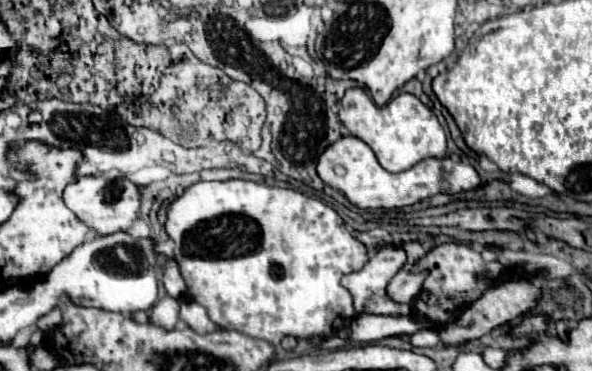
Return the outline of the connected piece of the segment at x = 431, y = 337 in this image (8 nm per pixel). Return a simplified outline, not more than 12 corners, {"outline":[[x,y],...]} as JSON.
{"outline":[[420,330],[408,338],[414,348],[440,344],[436,330]]}

